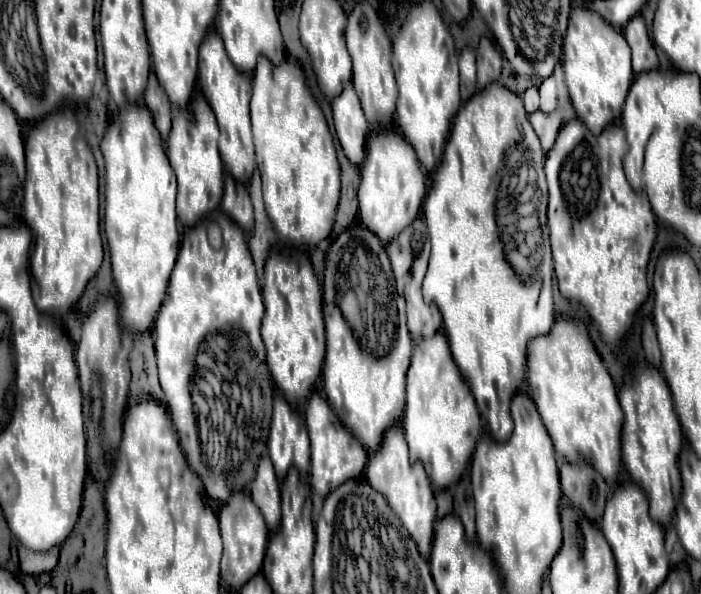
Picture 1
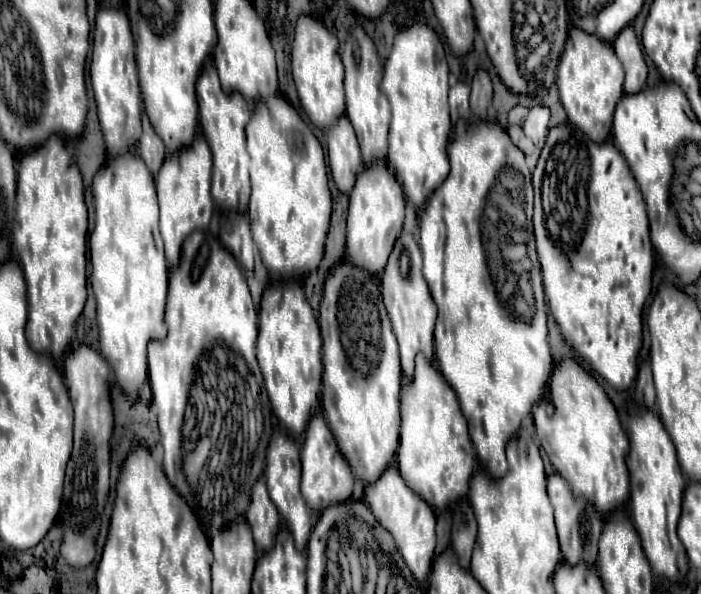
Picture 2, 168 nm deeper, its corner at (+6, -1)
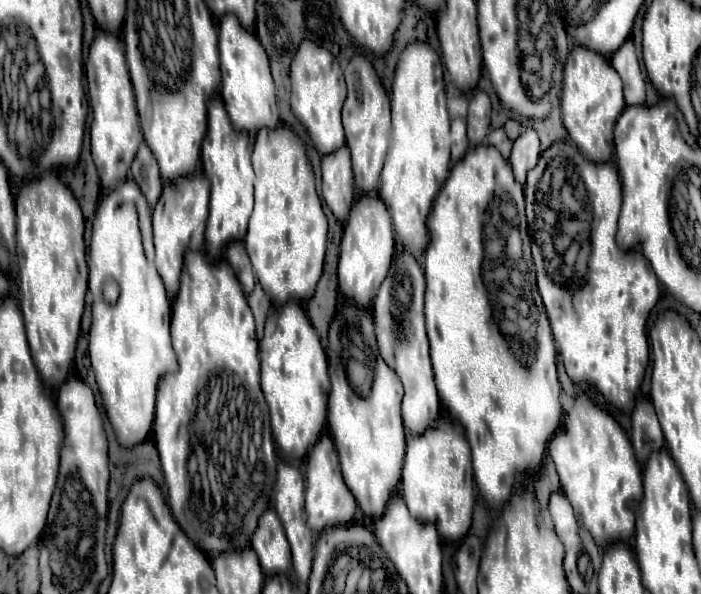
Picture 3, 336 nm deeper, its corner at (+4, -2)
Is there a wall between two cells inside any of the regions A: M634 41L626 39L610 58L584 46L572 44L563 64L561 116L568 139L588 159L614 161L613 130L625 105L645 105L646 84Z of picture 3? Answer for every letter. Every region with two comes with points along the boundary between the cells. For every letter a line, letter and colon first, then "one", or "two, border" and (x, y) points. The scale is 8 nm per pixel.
A: two, border (608, 58), (610, 65), (621, 80), (625, 104)

